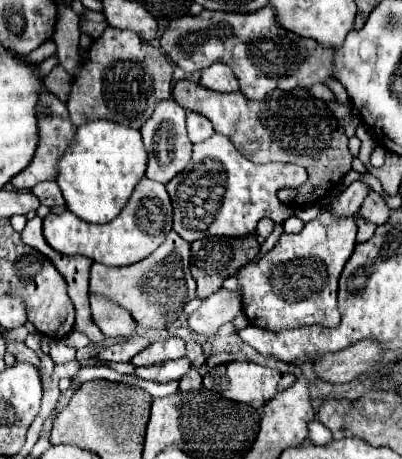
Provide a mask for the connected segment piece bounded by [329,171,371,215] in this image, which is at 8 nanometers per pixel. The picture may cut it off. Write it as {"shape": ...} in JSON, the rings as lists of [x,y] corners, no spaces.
{"shape":[[[369,171],[361,173],[361,179],[353,181],[339,197],[335,197],[335,199],[331,201],[331,205],[329,205],[329,209],[331,209],[333,213],[339,213],[339,215],[355,213],[355,211],[361,207],[361,203],[365,201],[367,193],[371,193],[371,187],[365,183],[365,177],[367,177],[367,175],[369,175]]]}

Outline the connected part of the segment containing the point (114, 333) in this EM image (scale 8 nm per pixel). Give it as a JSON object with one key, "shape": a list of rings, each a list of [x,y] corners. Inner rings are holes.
{"shape":[[[89,297],[91,315],[95,325],[103,331],[105,337],[129,337],[133,335],[133,319],[127,309],[115,305],[107,297]]]}

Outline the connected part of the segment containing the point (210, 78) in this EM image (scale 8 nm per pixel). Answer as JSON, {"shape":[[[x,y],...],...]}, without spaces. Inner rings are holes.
{"shape":[[[213,63],[211,67],[203,69],[199,83],[203,87],[207,87],[207,89],[221,91],[221,93],[229,93],[229,91],[237,91],[239,89],[239,83],[237,83],[233,71],[227,65],[223,65],[223,63]]]}

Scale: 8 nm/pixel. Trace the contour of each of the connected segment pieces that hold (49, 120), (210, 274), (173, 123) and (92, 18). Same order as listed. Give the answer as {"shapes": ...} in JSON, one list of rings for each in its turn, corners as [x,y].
{"shapes":[[[[45,85],[41,87],[39,101],[37,101],[37,127],[39,127],[39,145],[35,149],[35,155],[33,155],[29,167],[25,167],[21,173],[17,173],[11,179],[13,187],[19,189],[19,191],[29,191],[37,183],[51,181],[51,179],[57,177],[57,159],[61,157],[65,147],[71,143],[71,137],[73,137],[73,131],[75,131],[75,127],[69,121],[69,113],[67,113],[65,103],[57,95],[53,95]]],[[[257,235],[245,237],[203,237],[191,243],[191,273],[197,281],[197,295],[201,299],[221,289],[221,283],[231,275],[235,275],[243,265],[247,265],[259,253]]],[[[173,97],[159,101],[151,119],[147,119],[143,123],[141,135],[143,135],[147,155],[149,155],[149,163],[147,163],[147,171],[145,171],[145,175],[149,179],[159,181],[159,183],[167,183],[177,173],[181,173],[185,169],[185,165],[191,159],[191,141],[185,131],[185,109]]],[[[85,9],[84,13],[80,16],[81,32],[91,36],[93,39],[98,39],[105,27],[107,27],[107,21],[105,21],[103,13]]]]}

